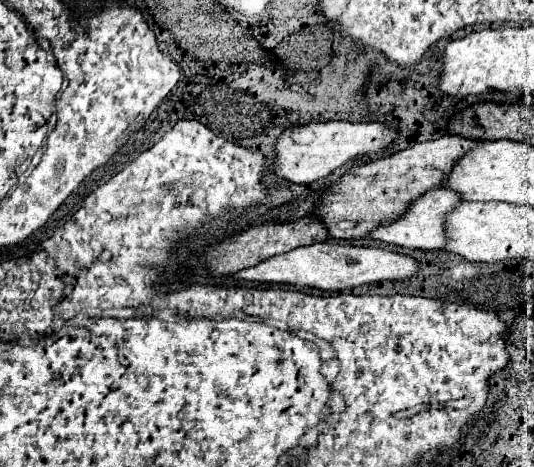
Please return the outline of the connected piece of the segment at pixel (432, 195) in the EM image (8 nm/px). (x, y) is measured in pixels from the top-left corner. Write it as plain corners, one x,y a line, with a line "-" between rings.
428,190
426,194
418,196
402,216
386,224
380,224
378,228
370,230
364,238
404,248
420,248
420,250
442,248
442,214
446,214
446,210
450,210
450,206
454,206
454,202
460,200
462,198
458,198
458,194
450,194
450,190

